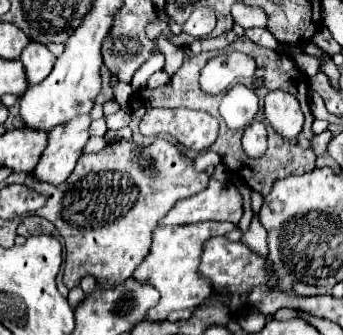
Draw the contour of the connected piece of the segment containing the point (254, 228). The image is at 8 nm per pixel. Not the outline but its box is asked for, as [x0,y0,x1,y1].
[240,216,266,258]

